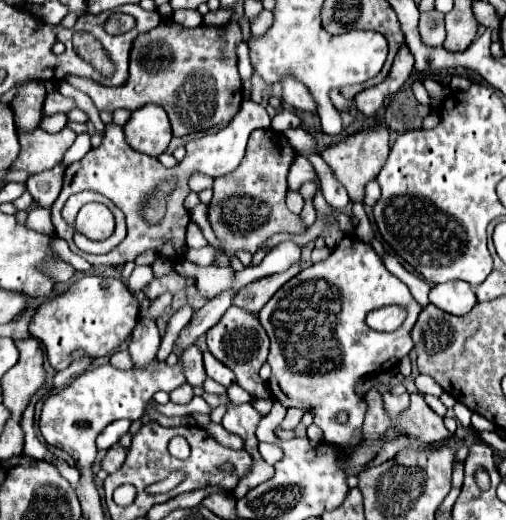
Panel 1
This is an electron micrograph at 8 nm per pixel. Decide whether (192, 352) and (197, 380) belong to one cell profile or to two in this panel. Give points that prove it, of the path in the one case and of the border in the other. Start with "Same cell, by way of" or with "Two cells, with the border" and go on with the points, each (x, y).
Same cell, by way of (198, 370)

